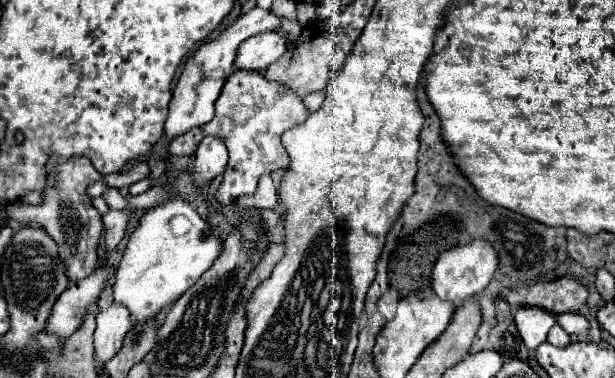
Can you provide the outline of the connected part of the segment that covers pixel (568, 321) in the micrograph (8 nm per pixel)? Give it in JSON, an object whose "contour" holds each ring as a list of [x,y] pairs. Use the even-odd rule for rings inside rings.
{"contour":[[[568,312],[568,314],[558,314],[556,316],[556,322],[558,326],[564,328],[564,332],[568,332],[570,336],[578,336],[578,334],[584,334],[588,332],[588,320],[582,316],[582,314],[574,314],[574,312]]]}

